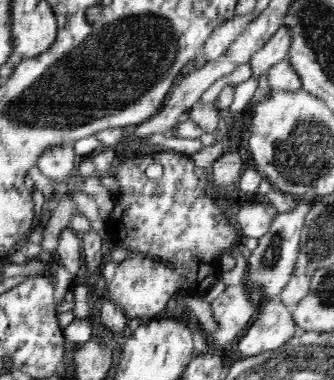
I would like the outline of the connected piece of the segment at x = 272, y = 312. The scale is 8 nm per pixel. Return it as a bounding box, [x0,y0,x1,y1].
[237,302,299,357]

